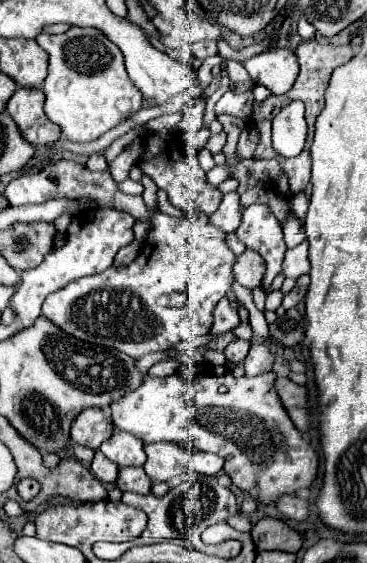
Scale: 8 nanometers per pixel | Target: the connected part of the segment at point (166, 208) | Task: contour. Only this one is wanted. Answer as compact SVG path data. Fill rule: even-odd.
M163 190L157 191L157 202L158 208L160 212L169 214L171 216L182 216L184 212L175 208L173 205L170 204L168 201L167 195Z

